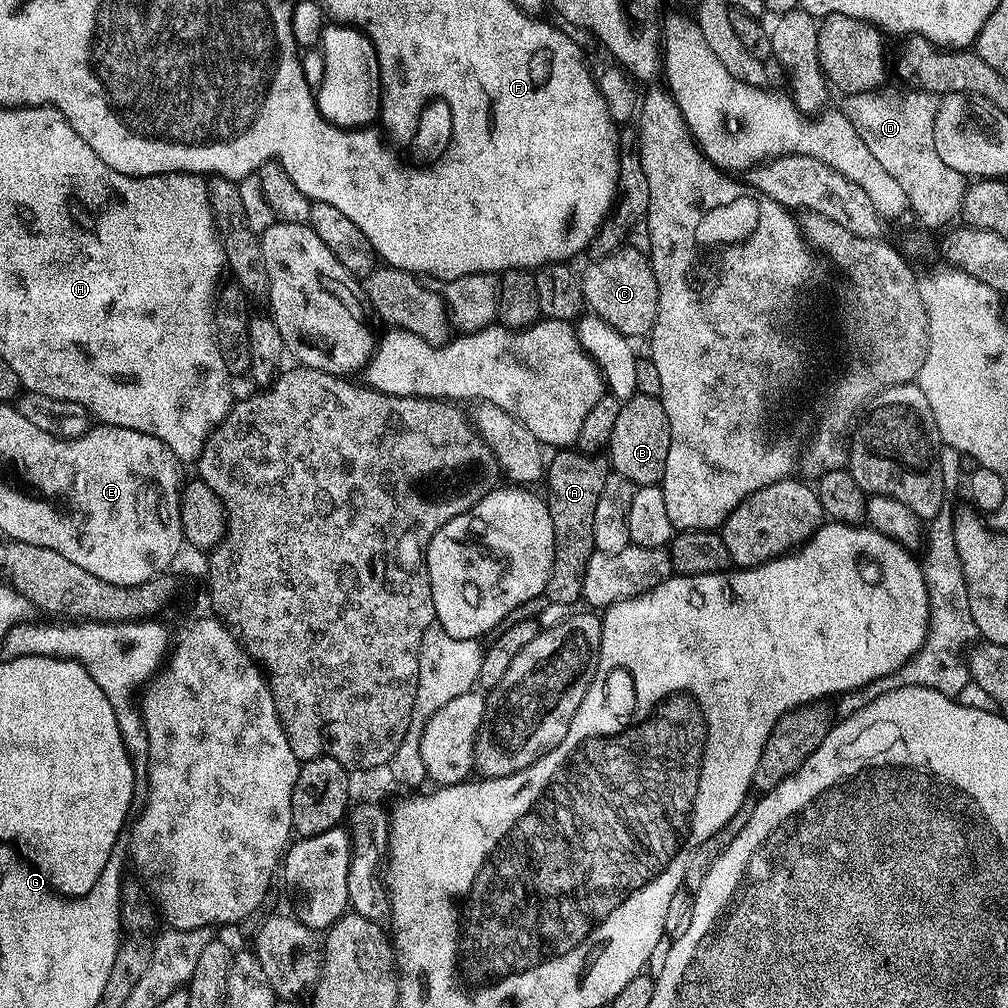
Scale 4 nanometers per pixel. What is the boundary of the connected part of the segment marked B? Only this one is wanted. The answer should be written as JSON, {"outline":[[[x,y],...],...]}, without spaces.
{"outline":[[[635,394],[623,401],[618,410],[618,419],[614,421],[614,434],[610,434],[610,442],[606,449],[611,471],[622,474],[631,484],[637,486],[659,485],[664,479],[666,454],[670,454],[670,422],[666,418],[666,410],[660,405],[659,399],[655,396]]]}

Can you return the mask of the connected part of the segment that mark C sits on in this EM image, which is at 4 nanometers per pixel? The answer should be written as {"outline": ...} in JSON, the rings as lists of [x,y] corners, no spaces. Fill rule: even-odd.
{"outline":[[[625,246],[616,252],[611,252],[610,255],[602,258],[599,262],[592,262],[589,265],[589,268],[582,272],[580,281],[584,291],[585,305],[624,337],[647,337],[652,331],[658,314],[658,282],[654,278],[651,259],[645,253],[643,256],[638,249]]]}

